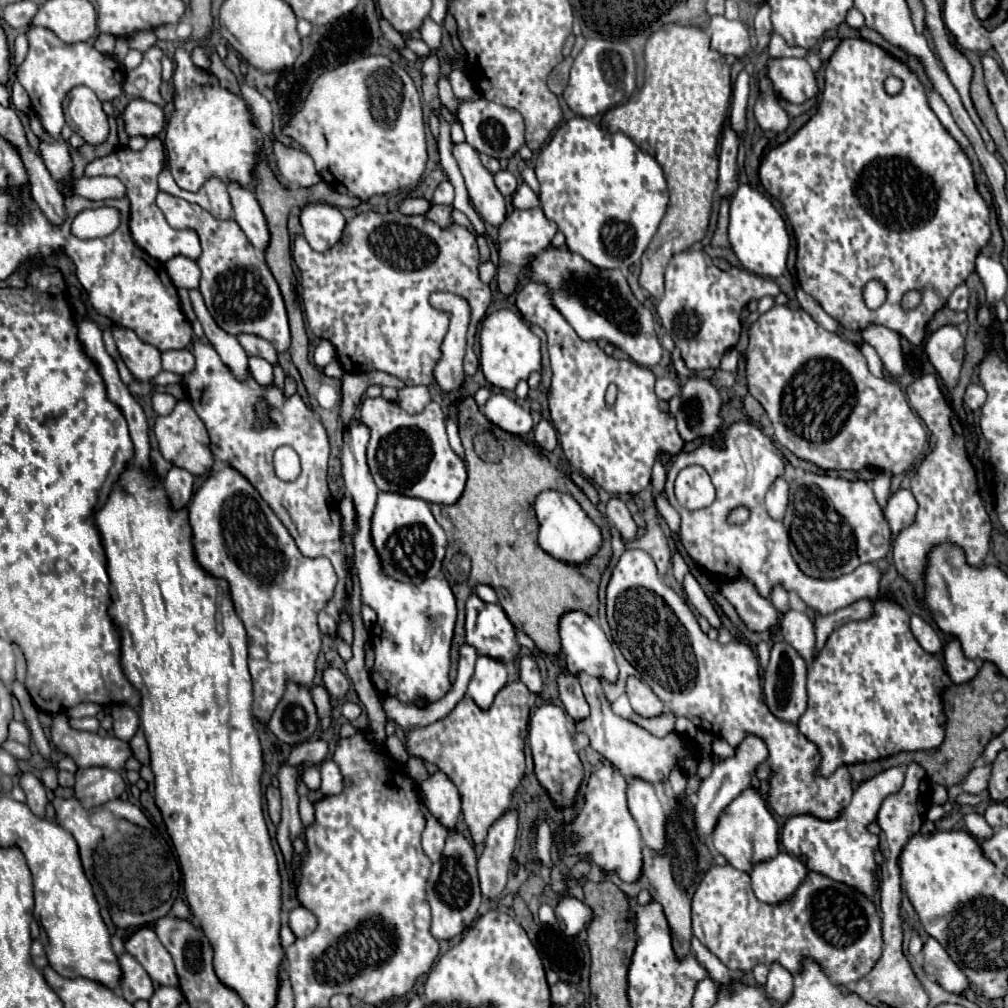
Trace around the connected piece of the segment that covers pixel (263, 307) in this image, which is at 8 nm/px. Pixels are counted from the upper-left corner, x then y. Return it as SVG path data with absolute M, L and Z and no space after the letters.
M158 193L158 207L174 229L192 229L198 233L202 245L202 255L198 257L198 267L202 271L198 289L218 327L230 335L258 335L274 343L274 349L278 353L288 351L290 329L278 283L270 273L264 255L252 249L252 243L244 237L238 223L234 219L216 221L198 205L192 205L178 197L168 197L168 193Z

